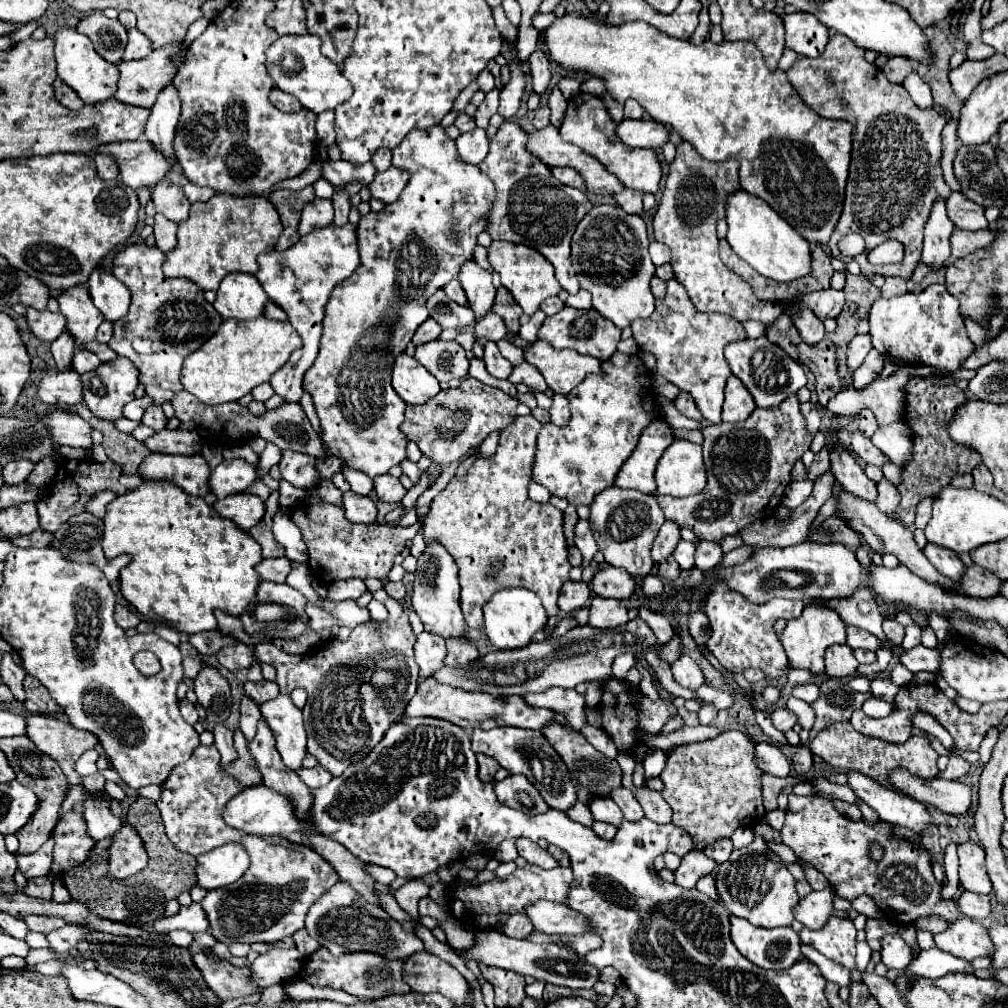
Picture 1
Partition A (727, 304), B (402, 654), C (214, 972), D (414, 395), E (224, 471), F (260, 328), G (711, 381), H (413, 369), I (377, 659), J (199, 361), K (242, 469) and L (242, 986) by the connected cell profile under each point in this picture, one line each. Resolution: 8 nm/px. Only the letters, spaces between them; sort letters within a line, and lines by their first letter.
A
B I
C L
D H
E K
F J
G

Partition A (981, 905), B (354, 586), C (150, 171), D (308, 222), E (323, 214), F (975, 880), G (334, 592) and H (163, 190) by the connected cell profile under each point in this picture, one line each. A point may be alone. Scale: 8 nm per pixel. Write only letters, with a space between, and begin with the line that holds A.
A
B G
C
D E
F
H

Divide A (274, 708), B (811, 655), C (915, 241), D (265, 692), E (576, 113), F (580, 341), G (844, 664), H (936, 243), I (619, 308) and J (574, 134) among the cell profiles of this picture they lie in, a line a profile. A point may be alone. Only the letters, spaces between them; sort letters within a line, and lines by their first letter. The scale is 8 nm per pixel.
A
B
C
D
E J
F
G
H
I

